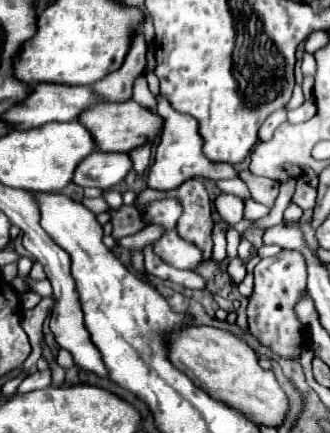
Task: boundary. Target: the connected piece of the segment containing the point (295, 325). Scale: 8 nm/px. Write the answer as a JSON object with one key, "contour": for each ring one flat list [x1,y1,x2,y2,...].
{"contour":[[282,250,276,256,262,258,254,268,254,294,247,307,250,332,272,352,294,358,300,348,306,346,306,336,302,324,294,316,294,304,298,302,302,290,306,288,306,258,296,250]]}

